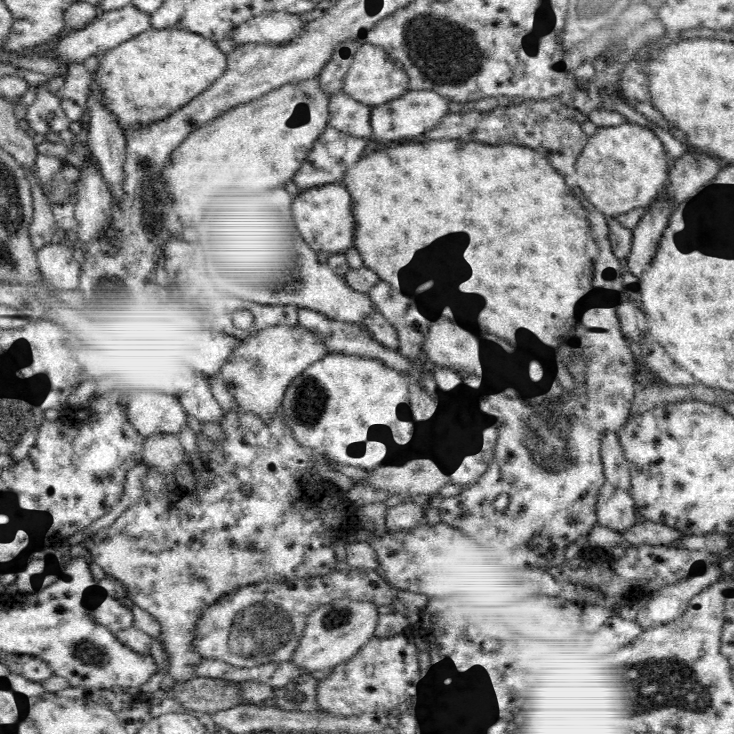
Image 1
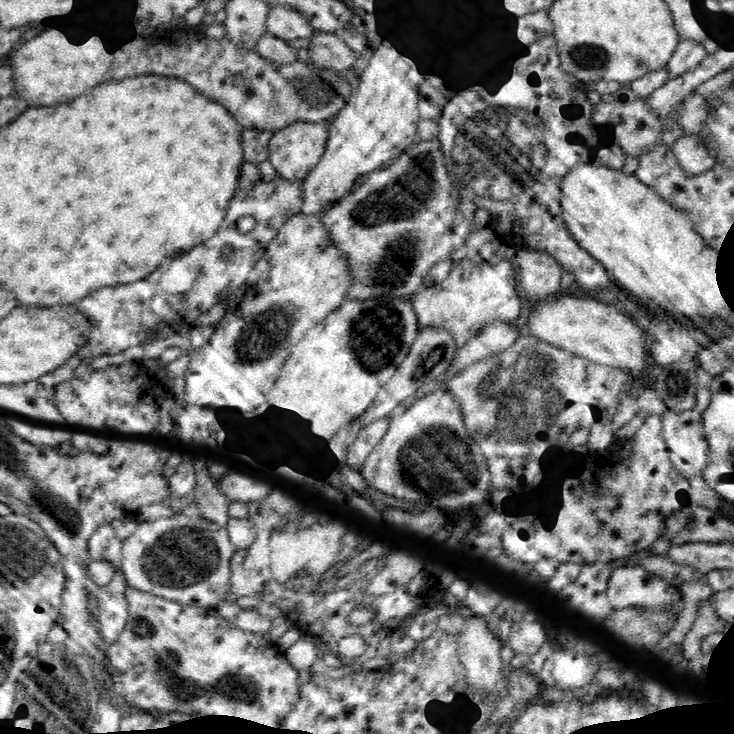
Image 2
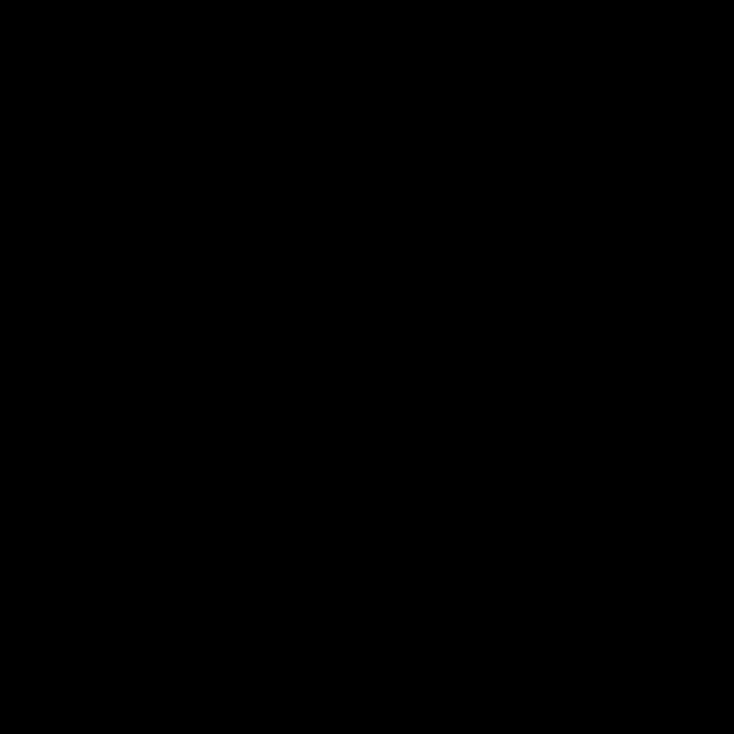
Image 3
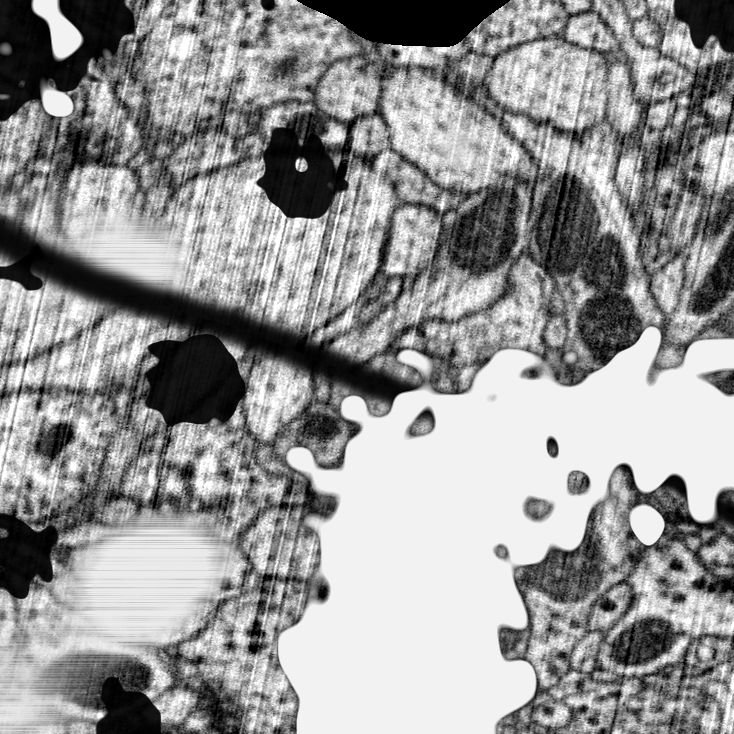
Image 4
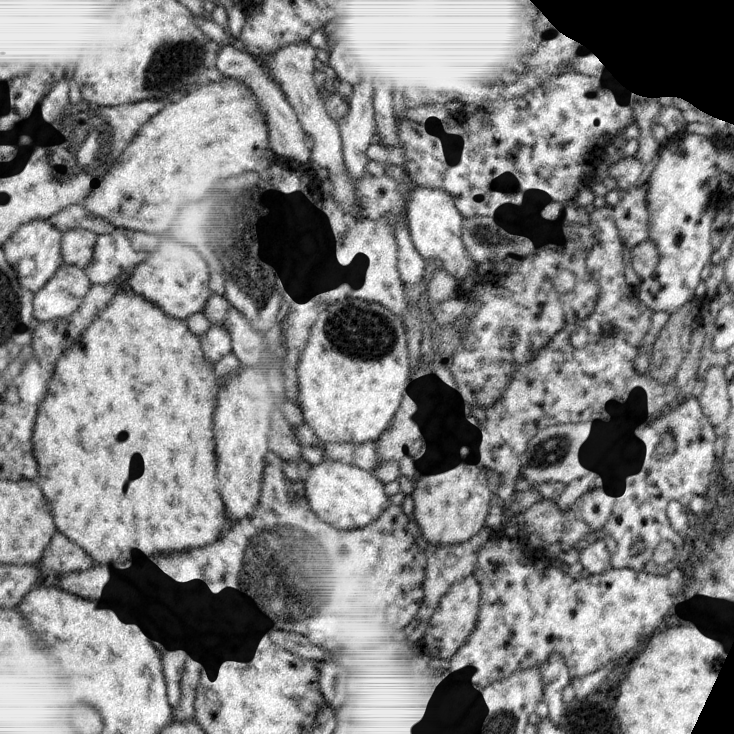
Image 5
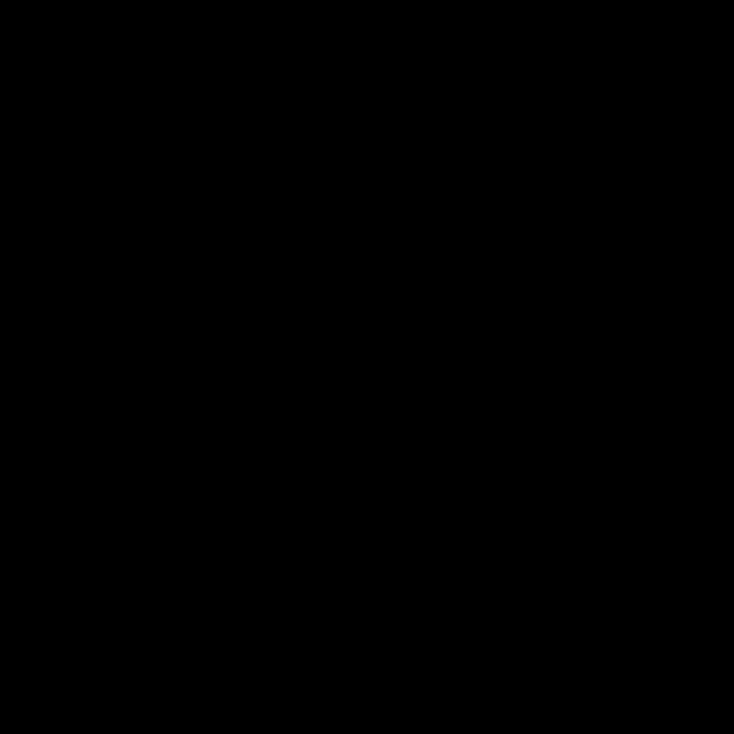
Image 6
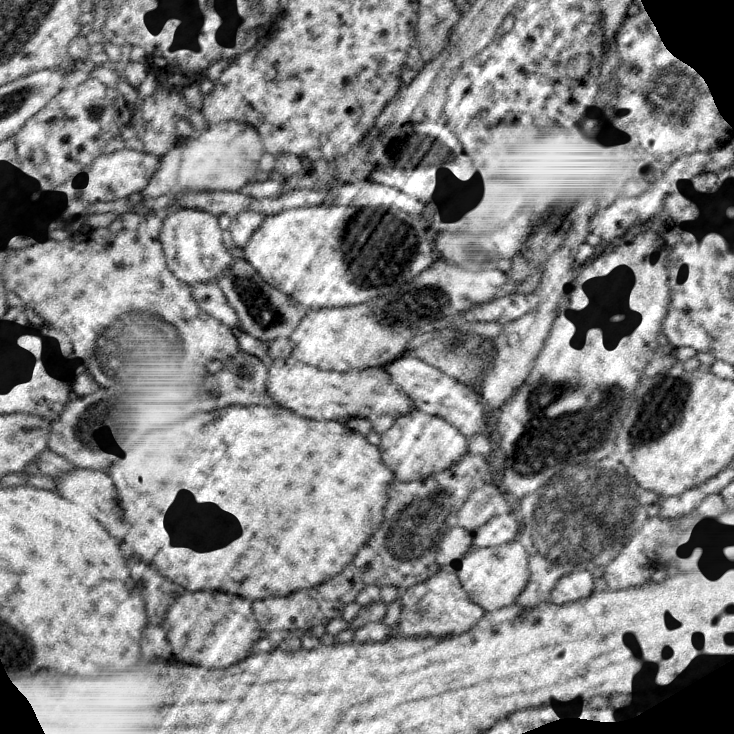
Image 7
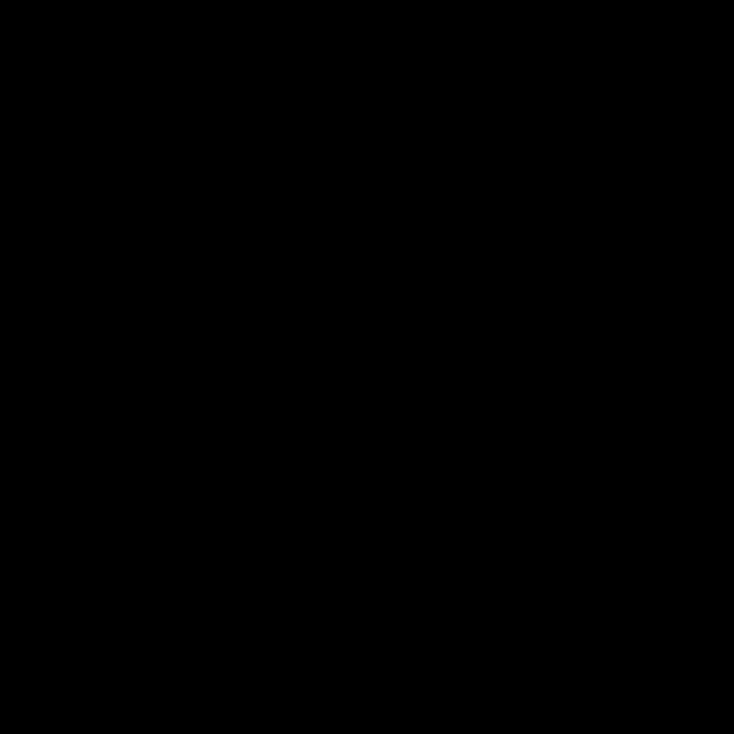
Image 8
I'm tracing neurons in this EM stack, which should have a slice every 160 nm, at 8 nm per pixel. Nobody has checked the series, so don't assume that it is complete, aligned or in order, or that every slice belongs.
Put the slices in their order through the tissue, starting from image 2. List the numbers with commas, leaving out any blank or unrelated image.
2, 7, 5, 1, 4

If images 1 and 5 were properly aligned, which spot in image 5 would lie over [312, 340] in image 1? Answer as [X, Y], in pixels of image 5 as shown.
[300, 316]

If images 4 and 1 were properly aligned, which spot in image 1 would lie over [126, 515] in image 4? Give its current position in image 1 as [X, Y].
[614, 531]

